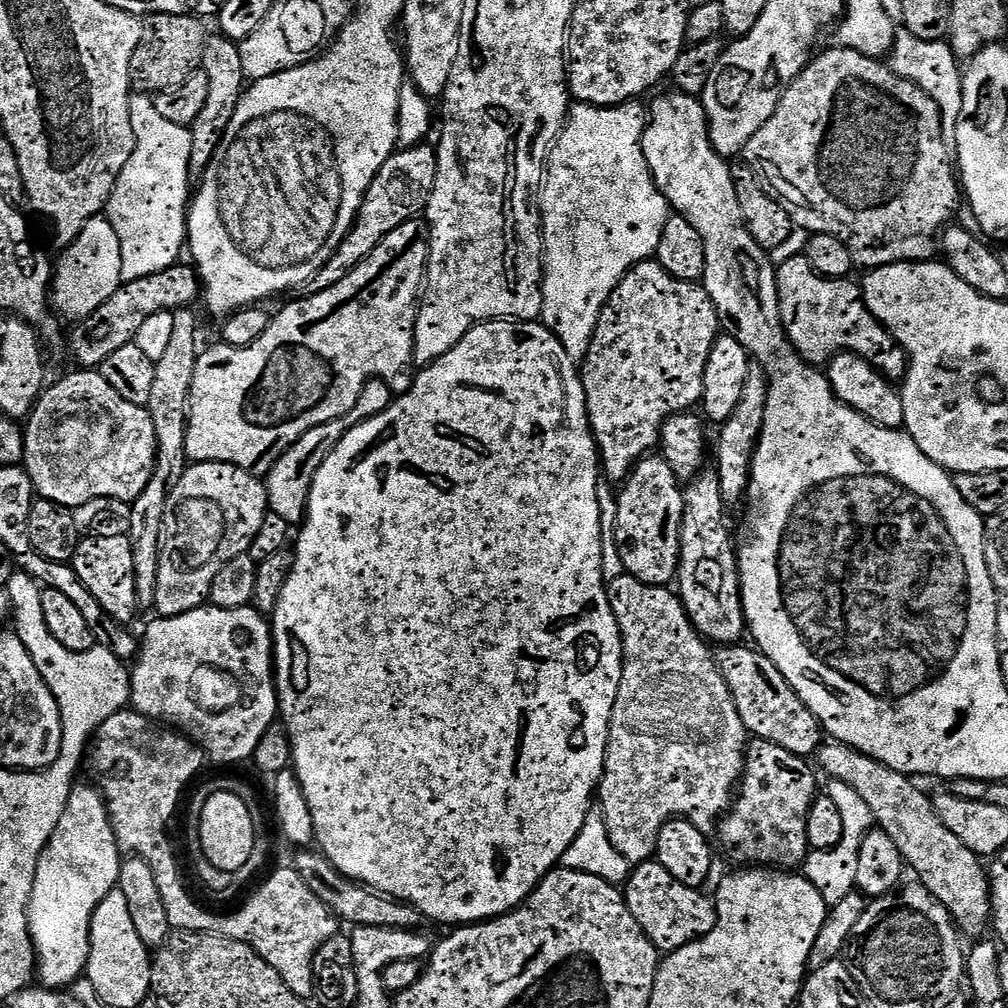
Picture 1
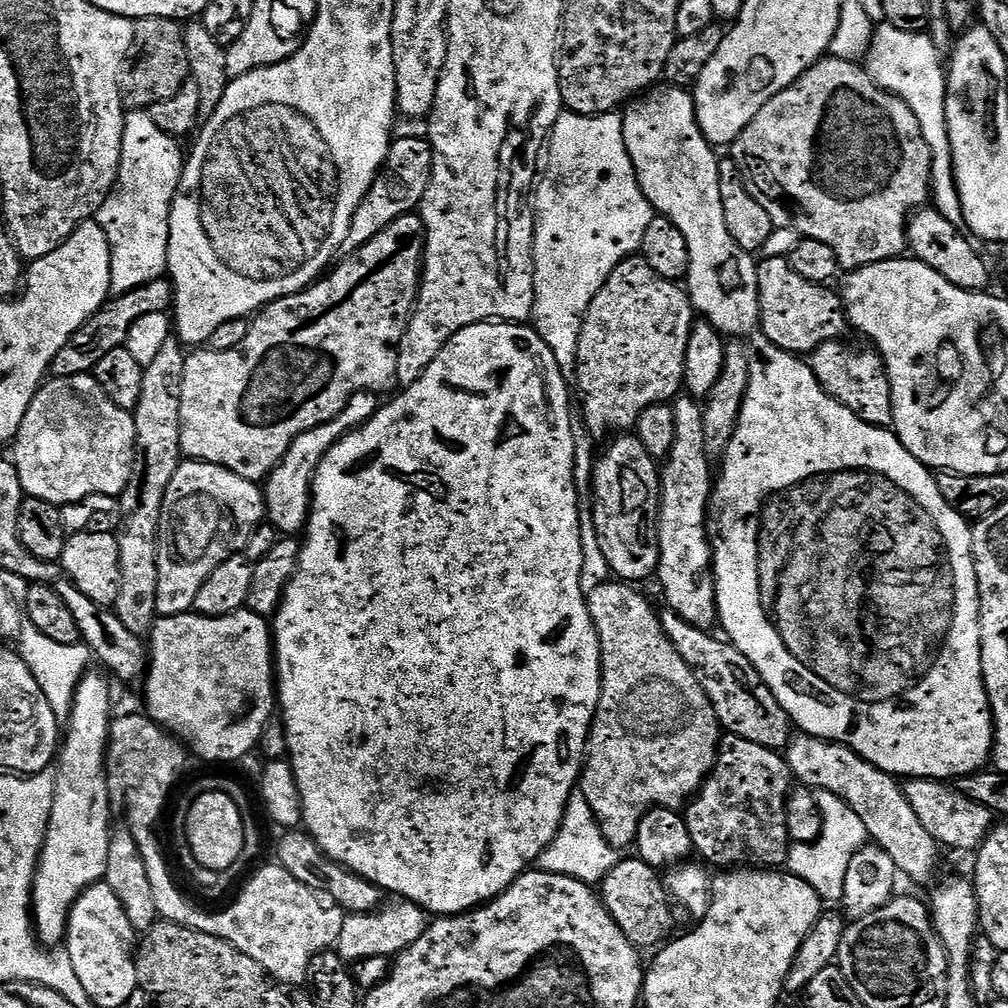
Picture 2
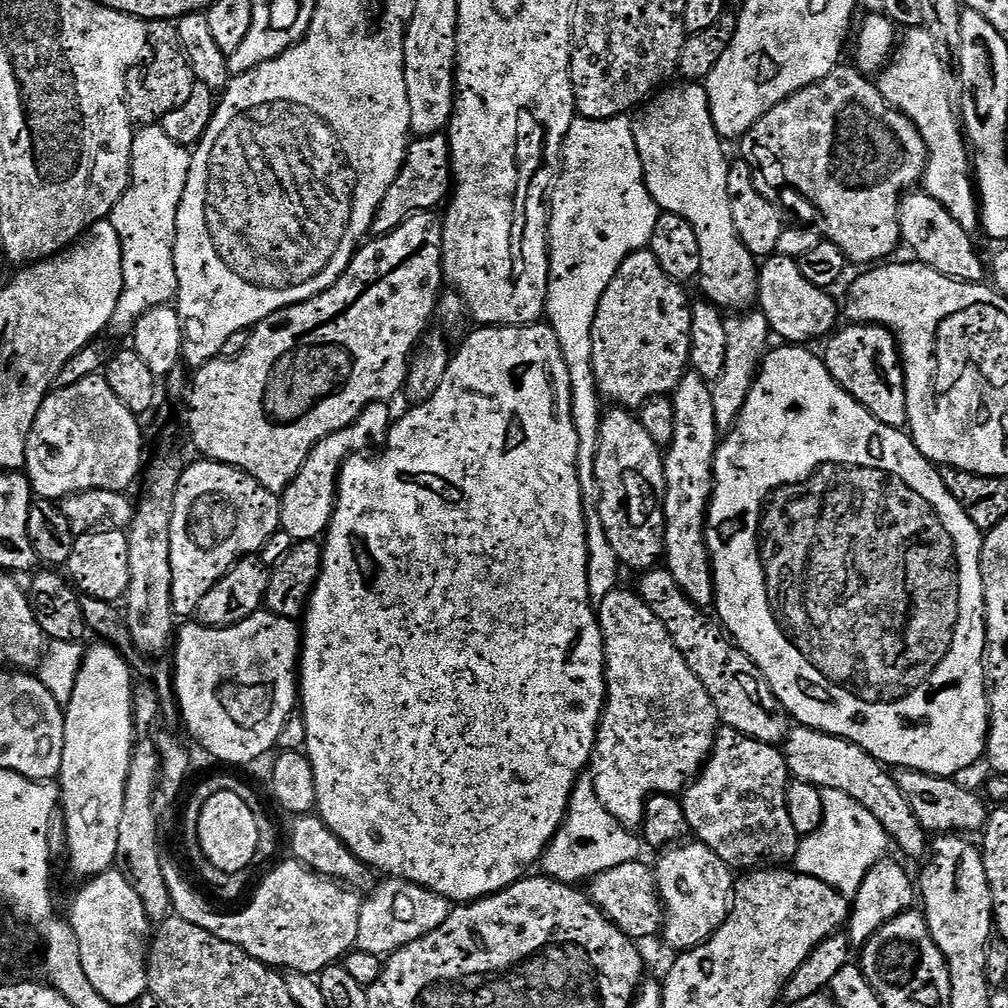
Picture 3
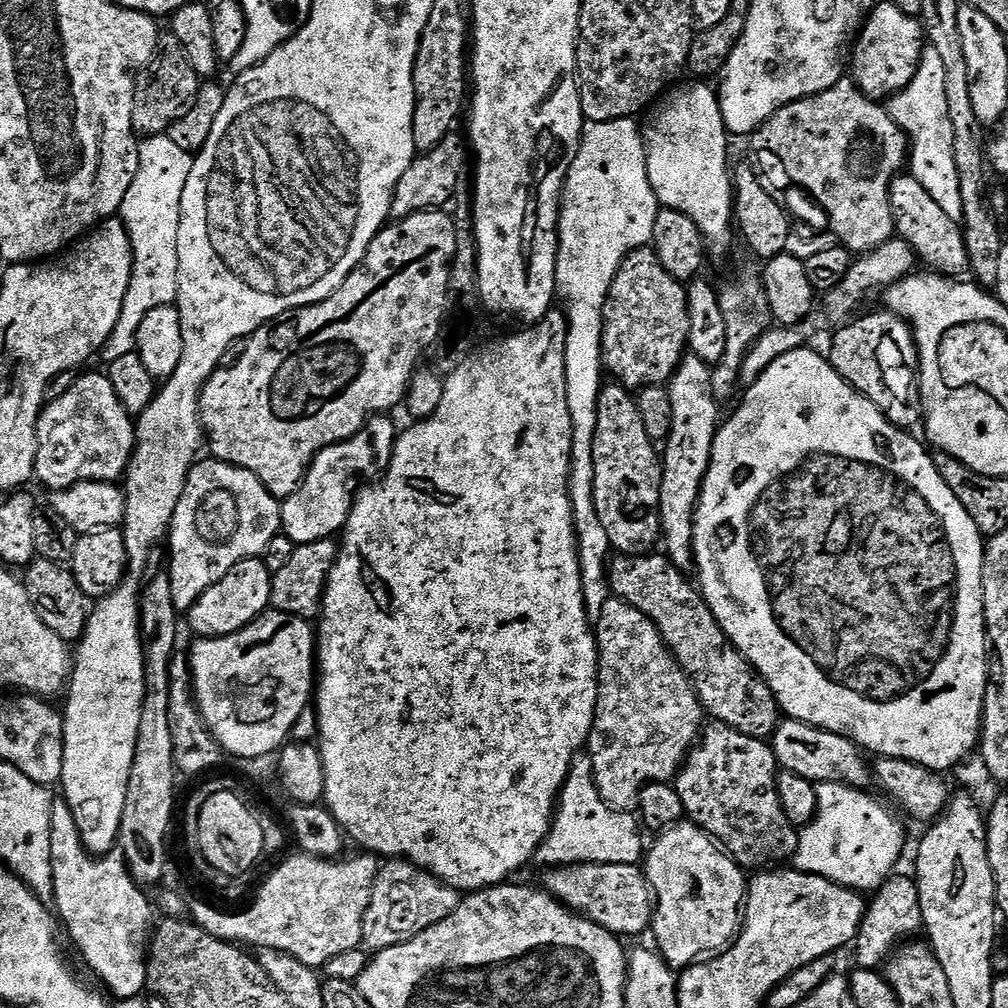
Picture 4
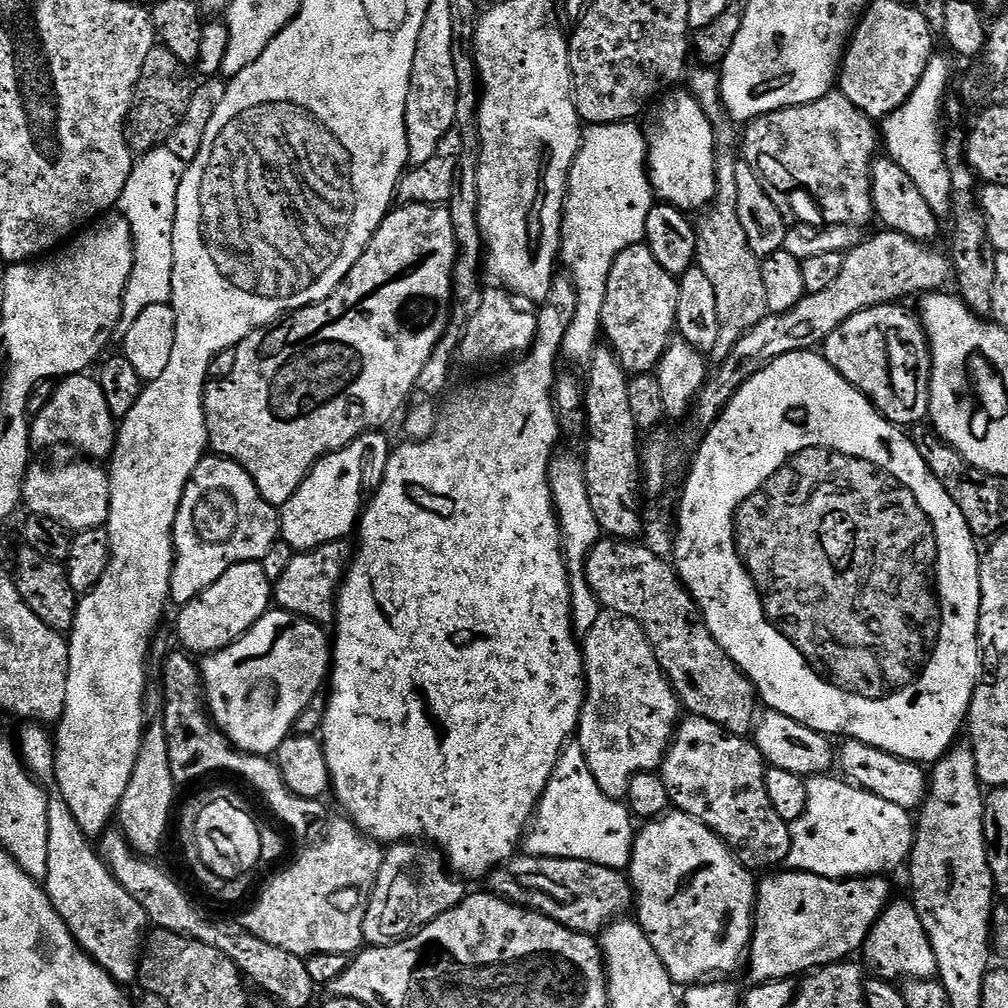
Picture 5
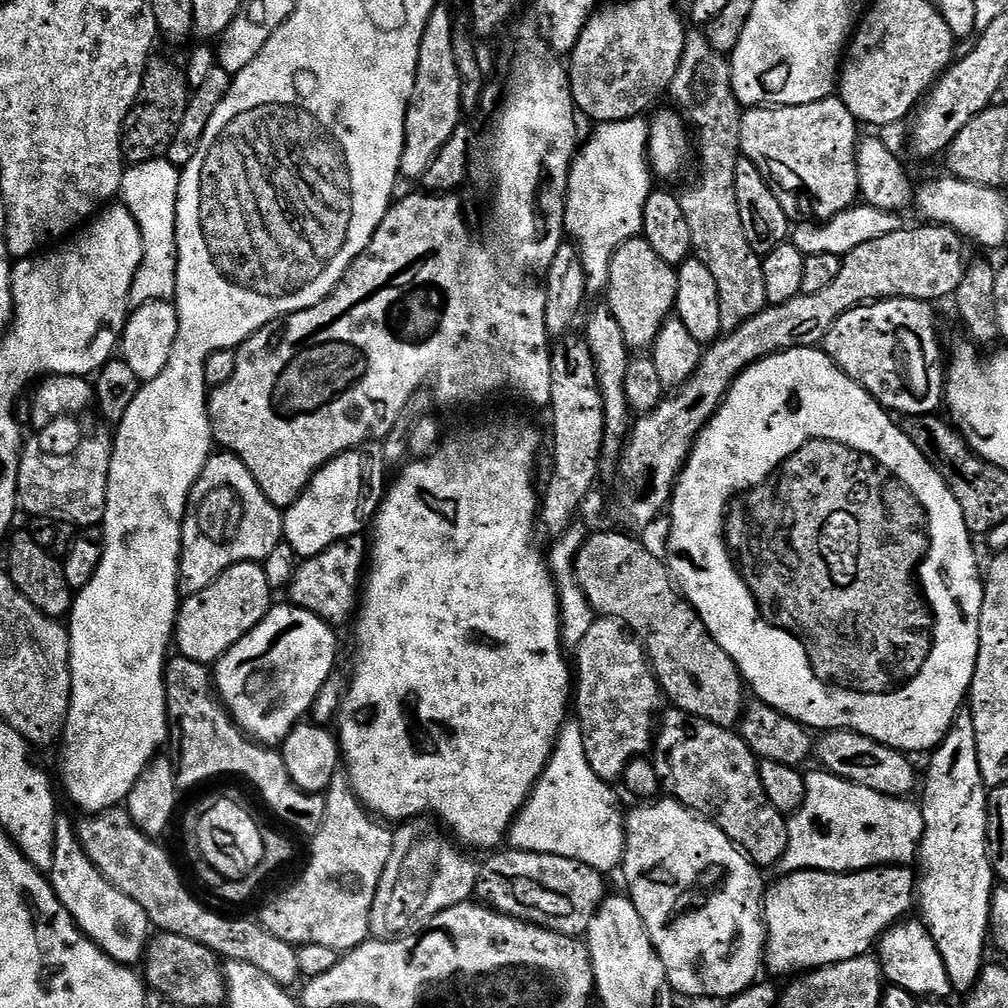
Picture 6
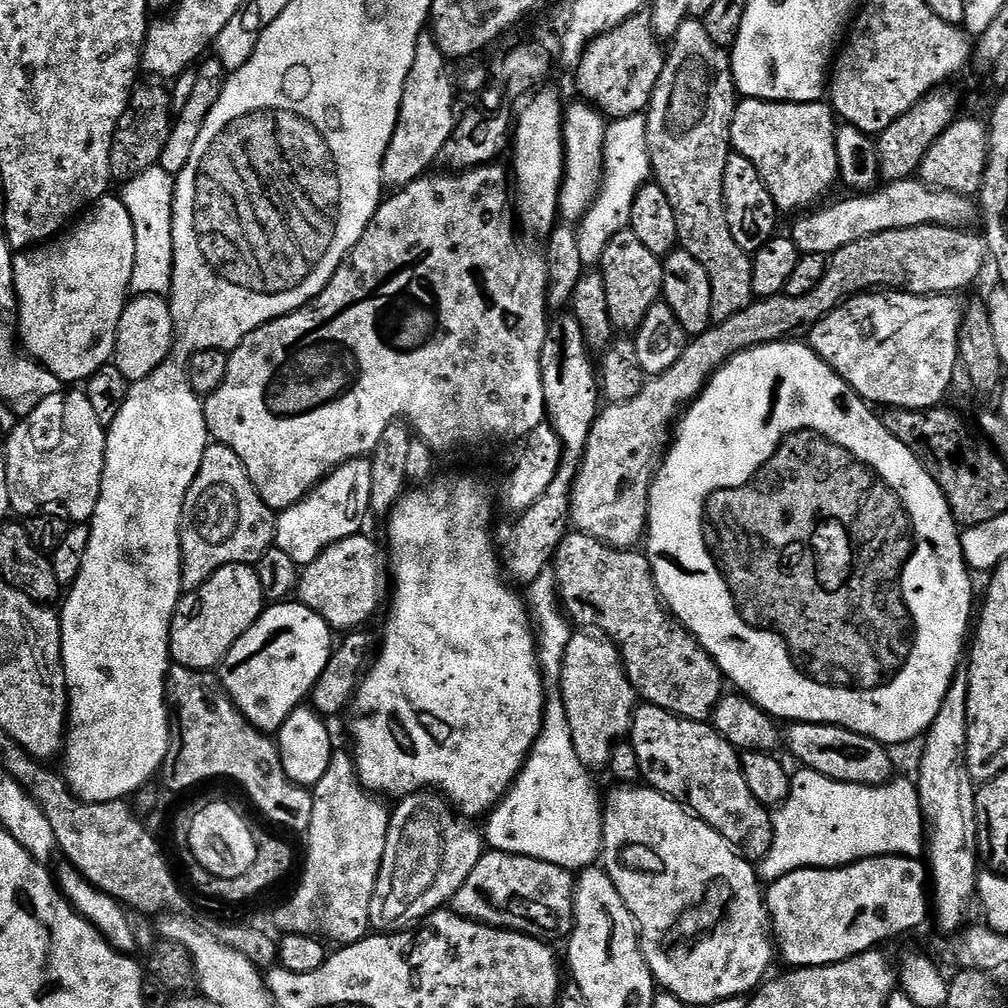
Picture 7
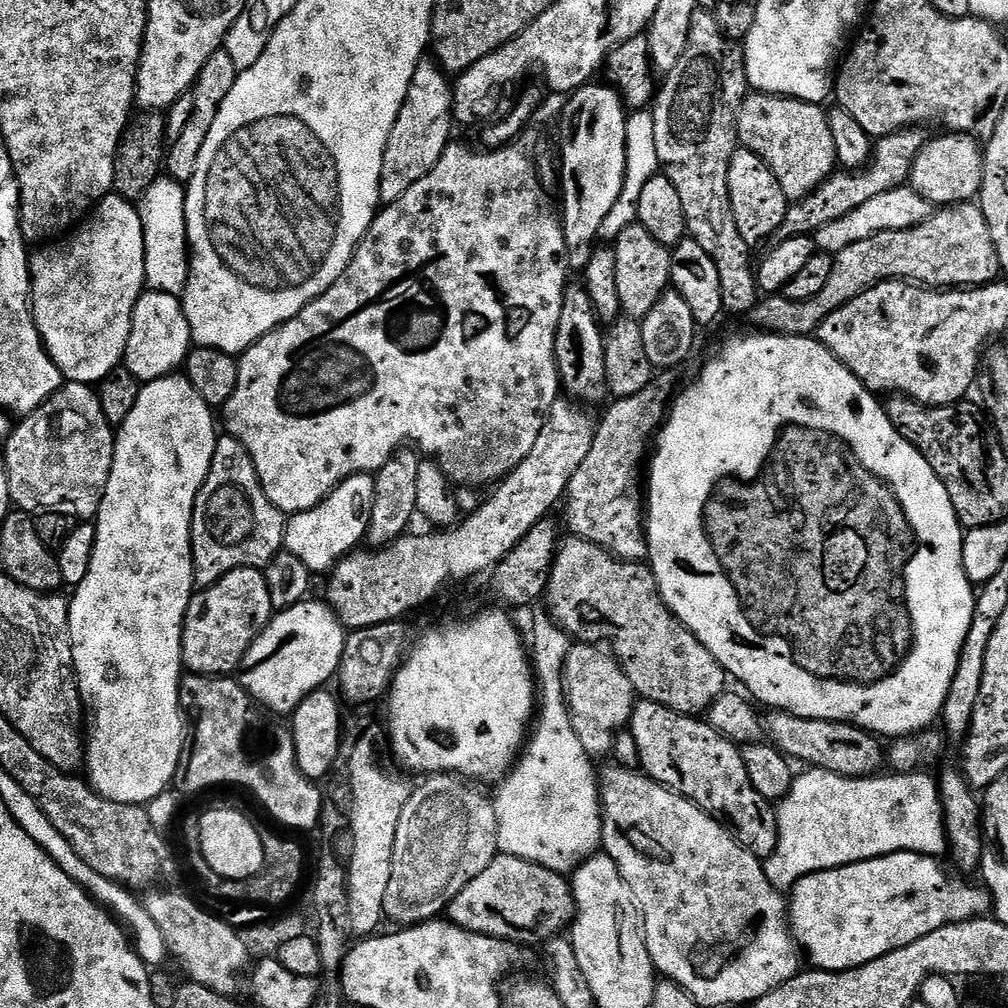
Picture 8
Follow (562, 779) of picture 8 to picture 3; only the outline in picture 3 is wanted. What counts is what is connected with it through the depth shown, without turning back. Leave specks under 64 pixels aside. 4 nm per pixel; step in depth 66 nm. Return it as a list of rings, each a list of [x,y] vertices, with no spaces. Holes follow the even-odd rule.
[[[584,774],[572,788],[567,814],[554,839],[541,856],[540,870],[552,880],[570,885],[580,884],[580,881],[589,881],[598,873],[613,869],[614,866],[639,859],[640,848],[642,849],[641,839],[606,811],[594,793],[591,777]]]

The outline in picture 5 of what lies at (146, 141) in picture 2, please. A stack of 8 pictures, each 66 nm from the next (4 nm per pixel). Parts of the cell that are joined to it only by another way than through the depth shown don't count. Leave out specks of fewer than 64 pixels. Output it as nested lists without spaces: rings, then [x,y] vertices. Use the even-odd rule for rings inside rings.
[[[166,146],[155,148],[153,152],[145,152],[133,163],[132,173],[126,182],[126,190],[120,195],[119,211],[130,222],[132,231],[132,246],[136,250],[136,261],[132,264],[132,273],[124,291],[122,314],[116,323],[115,335],[123,338],[130,334],[130,326],[138,319],[142,310],[149,306],[167,304],[172,299],[172,271],[174,270],[174,218],[176,217],[176,203],[178,202],[178,186],[184,177],[185,161],[178,158]]]

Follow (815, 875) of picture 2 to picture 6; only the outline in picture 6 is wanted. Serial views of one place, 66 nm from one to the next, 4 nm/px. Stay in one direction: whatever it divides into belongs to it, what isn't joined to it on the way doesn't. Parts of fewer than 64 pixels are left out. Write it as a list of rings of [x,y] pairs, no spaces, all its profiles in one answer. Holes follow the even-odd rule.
[[[823,770],[815,771],[812,773],[809,771],[805,775],[806,798],[802,802],[800,809],[797,812],[791,813],[788,820],[788,845],[786,846],[786,854],[780,859],[778,865],[781,873],[807,872],[809,870],[813,872],[864,872],[867,868],[879,868],[881,866],[908,866],[919,857],[920,843],[922,842],[922,834],[924,833],[924,819],[922,818],[922,810],[919,803],[913,802],[908,798],[878,794],[878,790],[870,790],[866,786],[858,786],[854,782],[838,778],[832,772],[825,772]]]

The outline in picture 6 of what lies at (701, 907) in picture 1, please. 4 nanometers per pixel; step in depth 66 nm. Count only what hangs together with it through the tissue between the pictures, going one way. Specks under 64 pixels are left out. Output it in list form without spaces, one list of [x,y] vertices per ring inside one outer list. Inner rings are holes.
[[[500,850],[489,856],[492,857],[485,864],[479,865],[480,873],[476,879],[475,899],[502,914],[514,917],[515,920],[526,920],[540,928],[548,928],[551,932],[580,938],[587,933],[590,922],[600,909],[600,904],[606,899],[605,873],[592,869],[580,861],[554,854],[515,850]]]

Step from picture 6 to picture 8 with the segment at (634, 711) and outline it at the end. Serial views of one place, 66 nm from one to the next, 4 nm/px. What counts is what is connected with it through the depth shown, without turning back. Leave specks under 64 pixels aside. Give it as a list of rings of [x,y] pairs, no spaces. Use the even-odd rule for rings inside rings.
[[[576,642],[566,654],[563,681],[564,698],[578,741],[588,756],[607,757],[610,752],[610,737],[620,732],[632,715],[634,693],[630,682],[624,677],[624,671],[616,663],[615,656],[603,647]]]

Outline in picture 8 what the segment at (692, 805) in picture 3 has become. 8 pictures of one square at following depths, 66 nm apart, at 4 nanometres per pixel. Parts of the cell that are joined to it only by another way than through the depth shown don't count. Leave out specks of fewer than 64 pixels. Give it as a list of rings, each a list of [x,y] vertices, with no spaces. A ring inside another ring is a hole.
[[[637,699],[633,703],[632,715],[628,718],[626,728],[633,734],[634,745],[637,746],[637,761],[643,775],[649,776],[655,784],[661,784],[664,788],[670,788],[688,797],[707,816],[713,816],[719,824],[724,825],[747,852],[761,858],[771,856],[778,842],[776,814],[770,801],[762,798],[762,794],[758,794],[758,790],[750,786],[750,778],[746,774],[746,766],[742,762],[737,745],[703,719],[692,714],[675,712],[649,700]]]

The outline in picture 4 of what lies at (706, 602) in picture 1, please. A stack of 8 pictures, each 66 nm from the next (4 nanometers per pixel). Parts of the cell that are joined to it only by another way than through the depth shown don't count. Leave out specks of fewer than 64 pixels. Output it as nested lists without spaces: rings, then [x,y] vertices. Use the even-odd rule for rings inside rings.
[[[685,354],[676,367],[676,373],[666,385],[672,407],[672,428],[664,444],[666,446],[662,448],[664,473],[660,487],[660,531],[663,551],[673,566],[681,570],[691,569],[694,564],[692,519],[708,472],[718,425],[722,420],[721,405],[712,385],[712,370],[713,365],[702,362],[702,358]]]

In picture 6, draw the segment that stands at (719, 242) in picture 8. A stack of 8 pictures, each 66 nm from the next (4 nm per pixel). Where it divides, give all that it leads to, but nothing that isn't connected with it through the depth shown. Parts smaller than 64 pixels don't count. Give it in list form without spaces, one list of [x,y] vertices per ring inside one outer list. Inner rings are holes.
[[[692,30],[687,33],[684,49],[682,50],[682,62],[678,66],[678,74],[672,79],[670,96],[673,96],[682,109],[683,115],[690,121],[691,127],[700,131],[700,148],[698,144],[698,156],[700,152],[700,181],[693,188],[688,188],[682,192],[680,196],[680,205],[682,206],[682,214],[686,214],[686,223],[690,225],[690,238],[692,239],[692,250],[695,259],[700,260],[706,266],[706,270],[710,270],[710,275],[714,277],[714,282],[718,285],[718,315],[722,317],[721,333],[732,332],[738,326],[742,326],[742,322],[746,322],[750,318],[754,318],[754,314],[758,314],[762,309],[769,305],[766,298],[766,278],[764,277],[764,265],[762,263],[761,253],[755,252],[750,246],[750,242],[746,242],[746,230],[742,230],[742,214],[738,214],[738,198],[734,190],[734,178],[736,177],[736,167],[742,159],[740,150],[740,117],[742,115],[742,105],[736,101],[736,95],[732,89],[732,65],[729,57],[725,53],[714,50],[705,38],[703,31]]]

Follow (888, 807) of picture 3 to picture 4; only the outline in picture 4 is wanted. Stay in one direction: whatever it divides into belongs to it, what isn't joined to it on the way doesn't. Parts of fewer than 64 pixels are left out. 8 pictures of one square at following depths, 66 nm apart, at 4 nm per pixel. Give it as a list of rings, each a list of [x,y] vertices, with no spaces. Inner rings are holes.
[[[791,718],[781,719],[770,737],[772,753],[783,771],[793,772],[813,784],[849,784],[852,788],[867,789],[870,784],[870,764],[864,761],[861,749],[845,736],[827,732]]]

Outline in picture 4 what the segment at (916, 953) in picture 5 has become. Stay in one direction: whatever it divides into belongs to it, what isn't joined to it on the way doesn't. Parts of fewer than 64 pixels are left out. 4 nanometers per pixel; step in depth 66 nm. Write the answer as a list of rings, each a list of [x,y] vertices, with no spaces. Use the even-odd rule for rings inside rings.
[[[893,874],[871,893],[864,917],[860,919],[860,932],[856,935],[856,964],[861,968],[879,969],[901,942],[907,941],[923,929],[924,919],[920,909],[920,895],[911,875]]]

